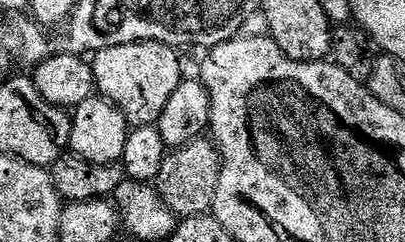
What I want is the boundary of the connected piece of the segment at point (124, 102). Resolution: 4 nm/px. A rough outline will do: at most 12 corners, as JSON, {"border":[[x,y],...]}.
{"border":[[173,46],[102,48],[97,92],[133,128],[157,124],[184,79]]}

